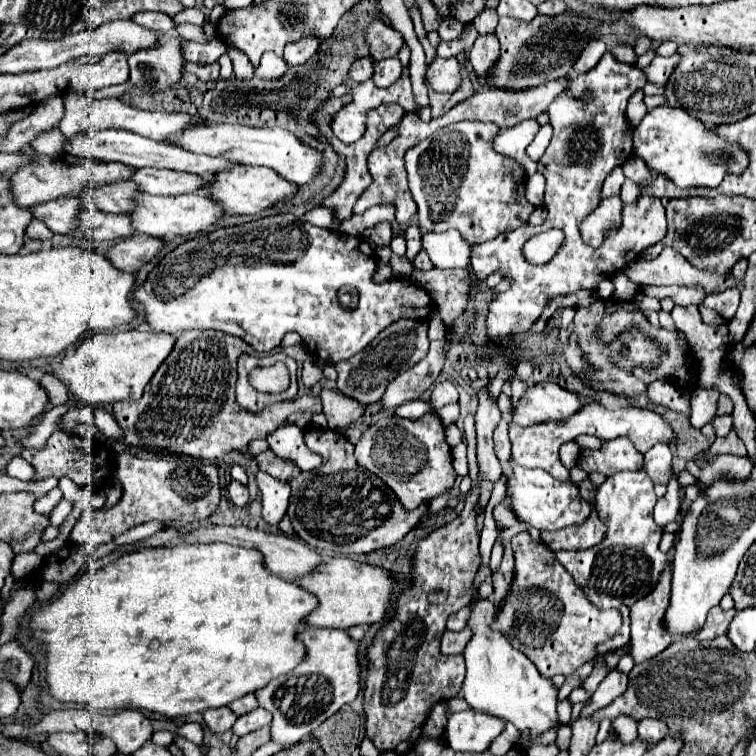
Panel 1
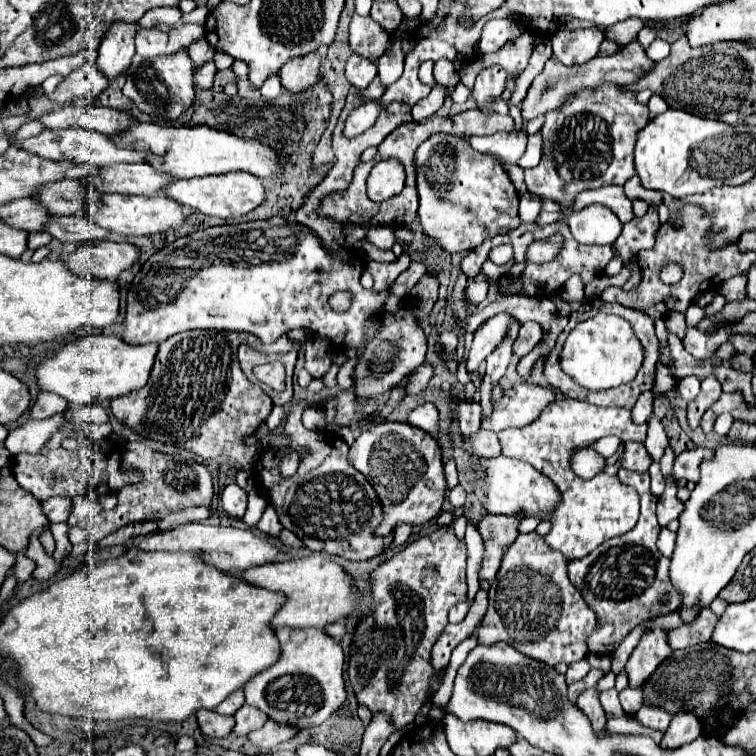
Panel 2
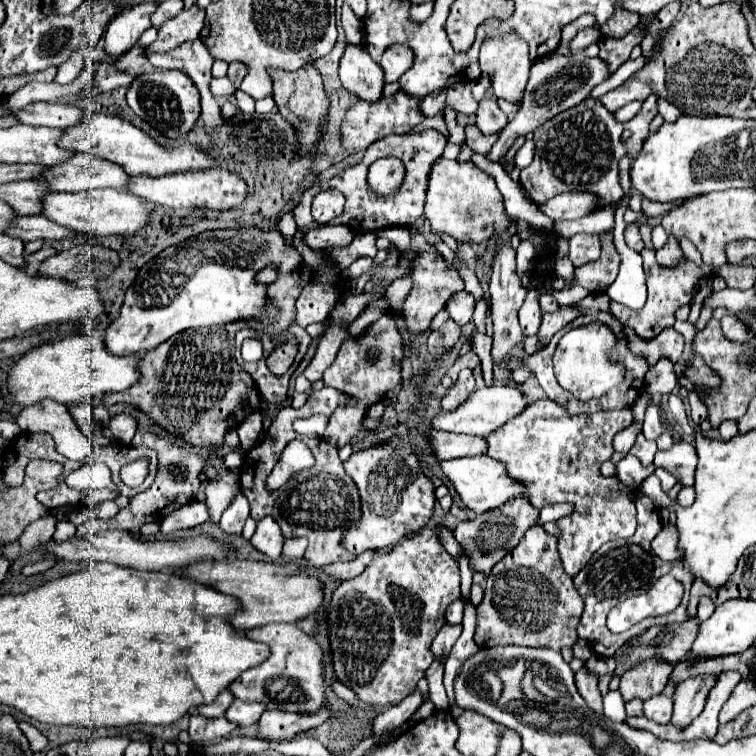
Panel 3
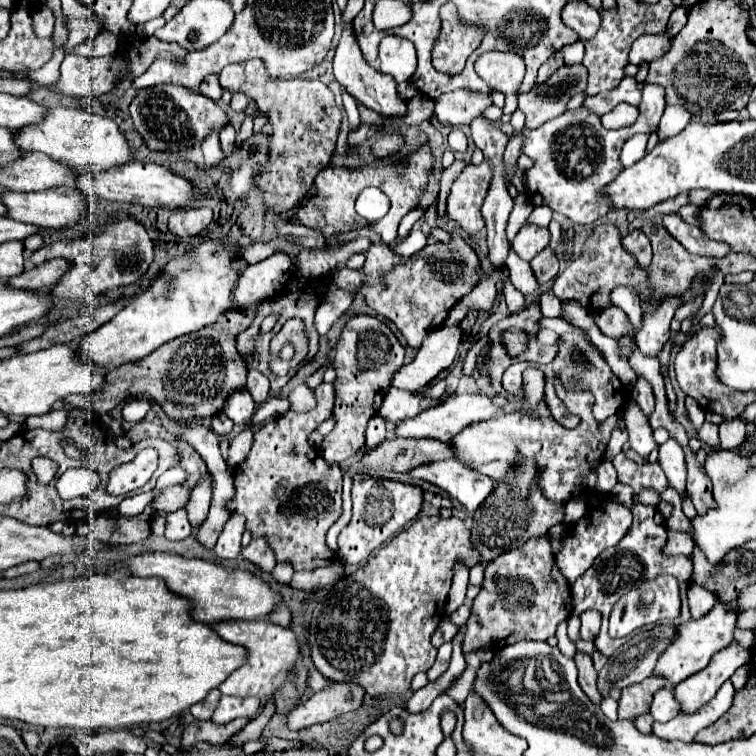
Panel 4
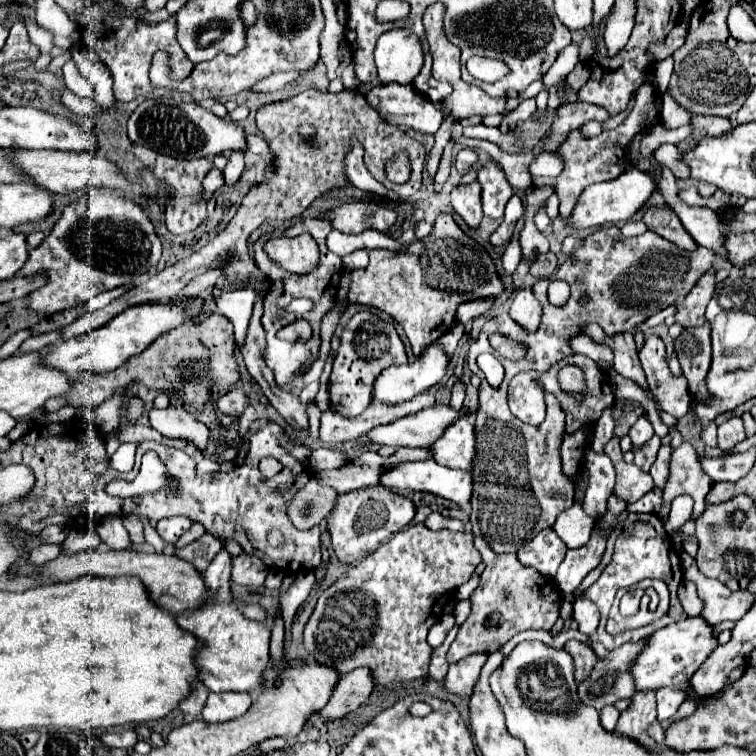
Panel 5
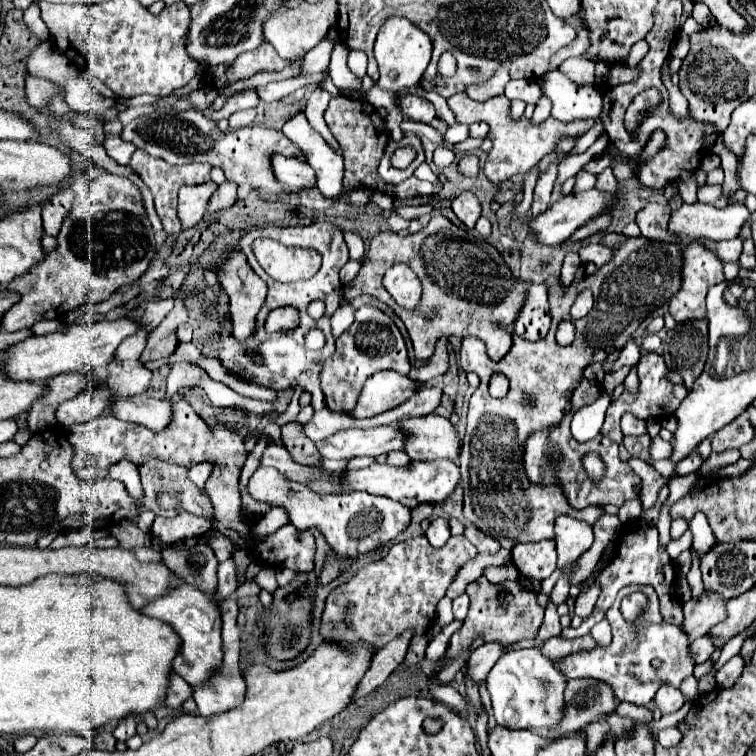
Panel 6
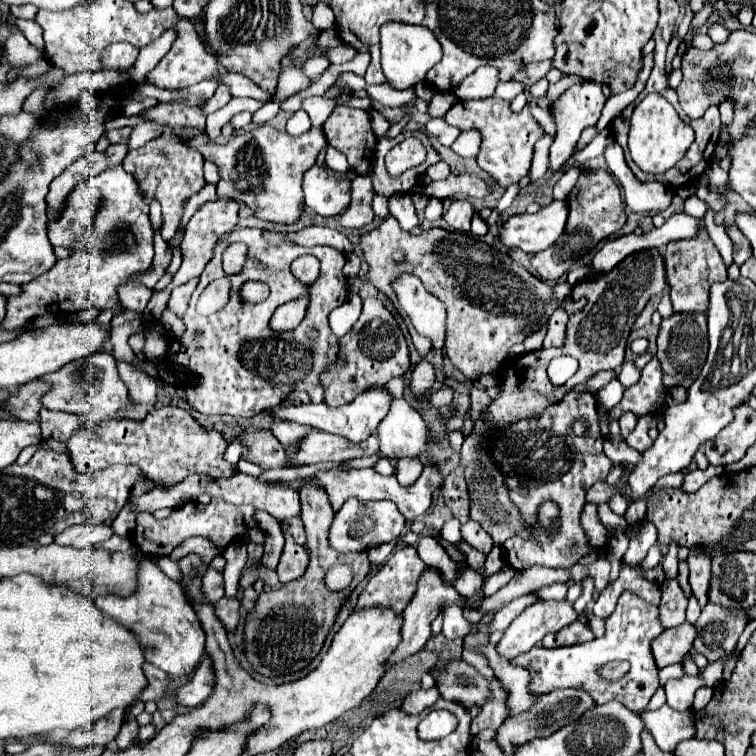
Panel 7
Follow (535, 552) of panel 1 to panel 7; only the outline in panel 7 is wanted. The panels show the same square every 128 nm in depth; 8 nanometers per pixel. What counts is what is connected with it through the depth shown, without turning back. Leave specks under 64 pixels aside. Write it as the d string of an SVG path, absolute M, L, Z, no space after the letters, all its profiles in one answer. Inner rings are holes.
M468 520L466 524L462 524L460 532L468 540L468 544L472 544L476 550L492 550L494 548L492 536L486 530L482 530L482 526L478 522ZM464 570L460 574L460 578L456 580L454 588L462 594L462 596L474 596L476 592L480 592L484 578L480 574L476 574L474 570ZM436 685L430 689L420 689L416 692L411 692L404 698L402 710L408 712L408 714L420 714L425 708L433 706L439 697L440 694Z

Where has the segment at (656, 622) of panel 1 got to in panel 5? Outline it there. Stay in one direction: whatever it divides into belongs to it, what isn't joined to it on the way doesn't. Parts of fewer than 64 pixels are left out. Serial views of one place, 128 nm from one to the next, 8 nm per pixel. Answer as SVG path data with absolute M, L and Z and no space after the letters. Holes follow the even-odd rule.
M636 692L632 696L630 706L620 714L616 732L632 736L636 742L656 748L656 742L648 736L646 728L652 720L656 720L656 692Z

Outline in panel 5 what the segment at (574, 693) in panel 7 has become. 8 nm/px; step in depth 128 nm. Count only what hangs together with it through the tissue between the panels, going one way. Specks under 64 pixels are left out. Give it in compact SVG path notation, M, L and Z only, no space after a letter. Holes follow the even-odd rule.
M644 638L612 650L594 666L590 678L578 686L580 700L600 710L604 704L614 704L620 698L630 698L636 692L632 664L646 646L648 640Z

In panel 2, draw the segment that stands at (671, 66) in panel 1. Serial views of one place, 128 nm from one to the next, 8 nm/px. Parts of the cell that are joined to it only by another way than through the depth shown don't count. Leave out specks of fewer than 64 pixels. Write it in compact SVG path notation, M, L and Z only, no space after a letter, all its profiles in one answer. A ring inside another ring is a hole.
M630 42L626 44L618 54L614 56L596 56L592 58L588 64L582 64L582 66L564 66L560 64L558 60L548 60L544 70L534 78L526 98L524 98L524 104L522 104L522 116L524 120L532 120L536 118L538 114L546 114L548 110L552 108L558 108L570 94L578 92L578 90L586 90L586 88L598 88L600 84L604 82L612 82L612 84L634 84L638 82L642 76L646 76L650 70L654 68L654 62L646 56L646 52L642 50L640 42Z

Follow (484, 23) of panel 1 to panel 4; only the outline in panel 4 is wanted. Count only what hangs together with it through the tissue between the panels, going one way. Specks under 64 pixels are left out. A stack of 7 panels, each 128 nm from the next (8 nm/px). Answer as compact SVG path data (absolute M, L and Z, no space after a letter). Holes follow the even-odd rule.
M484 52L476 60L478 76L494 90L506 96L504 114L512 114L518 108L518 88L524 80L524 58L514 52Z

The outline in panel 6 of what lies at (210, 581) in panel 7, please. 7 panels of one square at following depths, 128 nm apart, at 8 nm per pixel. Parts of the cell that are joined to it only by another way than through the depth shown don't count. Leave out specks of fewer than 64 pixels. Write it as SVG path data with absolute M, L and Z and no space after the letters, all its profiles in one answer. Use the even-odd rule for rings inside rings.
M234 560L222 562L218 566L218 592L220 592L220 598L232 596L238 588L240 588L240 582L238 582L238 570L236 570Z

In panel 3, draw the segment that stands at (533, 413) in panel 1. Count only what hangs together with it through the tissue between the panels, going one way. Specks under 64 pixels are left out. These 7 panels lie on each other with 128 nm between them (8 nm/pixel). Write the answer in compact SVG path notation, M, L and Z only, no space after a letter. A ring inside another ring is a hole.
M490 386L476 390L462 406L454 412L444 412L432 420L432 428L460 432L460 434L474 434L474 436L488 436L490 432L502 428L508 420L516 418L528 406L526 396L514 386Z

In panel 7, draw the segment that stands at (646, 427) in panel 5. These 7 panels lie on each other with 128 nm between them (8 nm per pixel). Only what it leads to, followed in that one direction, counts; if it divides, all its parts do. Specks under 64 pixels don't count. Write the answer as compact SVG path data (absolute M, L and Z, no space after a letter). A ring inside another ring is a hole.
M628 412L628 414L622 414L620 416L620 430L622 430L622 436L626 438L634 428L636 428L636 424L638 424L638 416L636 414L632 414L632 412Z

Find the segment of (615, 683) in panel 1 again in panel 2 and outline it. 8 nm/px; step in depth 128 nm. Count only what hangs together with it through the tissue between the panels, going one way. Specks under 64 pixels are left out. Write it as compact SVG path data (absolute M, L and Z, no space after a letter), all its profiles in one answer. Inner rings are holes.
M624 688L622 692L620 692L620 702L622 702L622 708L624 708L624 712L626 714L630 714L630 716L634 716L638 710L640 710L640 700L642 700L642 696L640 696L640 690L638 688Z

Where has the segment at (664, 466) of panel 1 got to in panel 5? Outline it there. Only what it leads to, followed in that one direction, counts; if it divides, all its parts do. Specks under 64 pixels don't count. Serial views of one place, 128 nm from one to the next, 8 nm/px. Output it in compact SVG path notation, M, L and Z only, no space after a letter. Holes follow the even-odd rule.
M588 324L582 328L582 332L592 336L600 344L606 344L614 354L614 370L618 370L622 376L628 376L632 382L636 382L646 392L648 398L652 398L652 392L648 388L648 382L644 378L644 372L642 372L640 360L638 360L638 348L636 348L634 336L630 332L608 336L602 332L602 328L598 324Z

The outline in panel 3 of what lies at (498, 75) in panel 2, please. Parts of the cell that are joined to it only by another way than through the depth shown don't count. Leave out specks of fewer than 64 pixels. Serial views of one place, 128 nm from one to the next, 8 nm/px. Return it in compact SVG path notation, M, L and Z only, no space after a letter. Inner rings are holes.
M484 98L478 104L476 110L476 126L480 128L482 134L496 134L502 132L504 126L508 124L506 114L498 108L498 98Z

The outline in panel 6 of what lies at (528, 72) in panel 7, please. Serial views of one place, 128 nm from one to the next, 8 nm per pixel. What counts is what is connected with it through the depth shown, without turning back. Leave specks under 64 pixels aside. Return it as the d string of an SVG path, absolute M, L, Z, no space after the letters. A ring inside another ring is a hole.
M584 26L578 30L578 36L572 44L568 44L566 48L562 48L558 54L552 56L550 60L550 70L552 68L558 68L558 64L564 60L564 58L570 58L570 56L584 56L584 52L588 52L588 42L590 42L590 30L586 30Z

